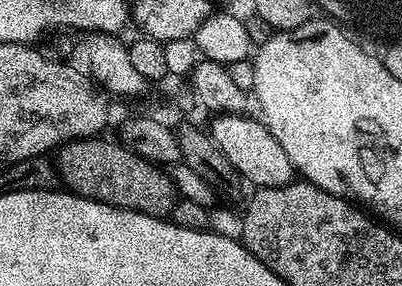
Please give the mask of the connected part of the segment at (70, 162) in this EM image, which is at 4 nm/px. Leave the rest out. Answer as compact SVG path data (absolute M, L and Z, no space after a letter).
M104 139L71 140L55 153L54 163L60 171L63 187L75 196L122 210L147 216L171 217L172 207L178 199L171 175L163 167L151 164L115 139Z

